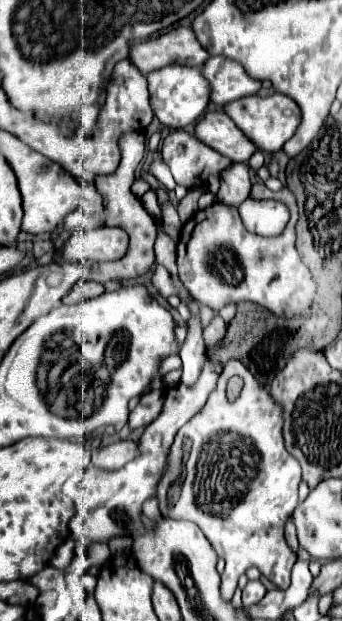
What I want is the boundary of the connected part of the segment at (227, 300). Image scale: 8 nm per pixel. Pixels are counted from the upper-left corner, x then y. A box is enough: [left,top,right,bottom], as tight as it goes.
[178,182,316,318]

